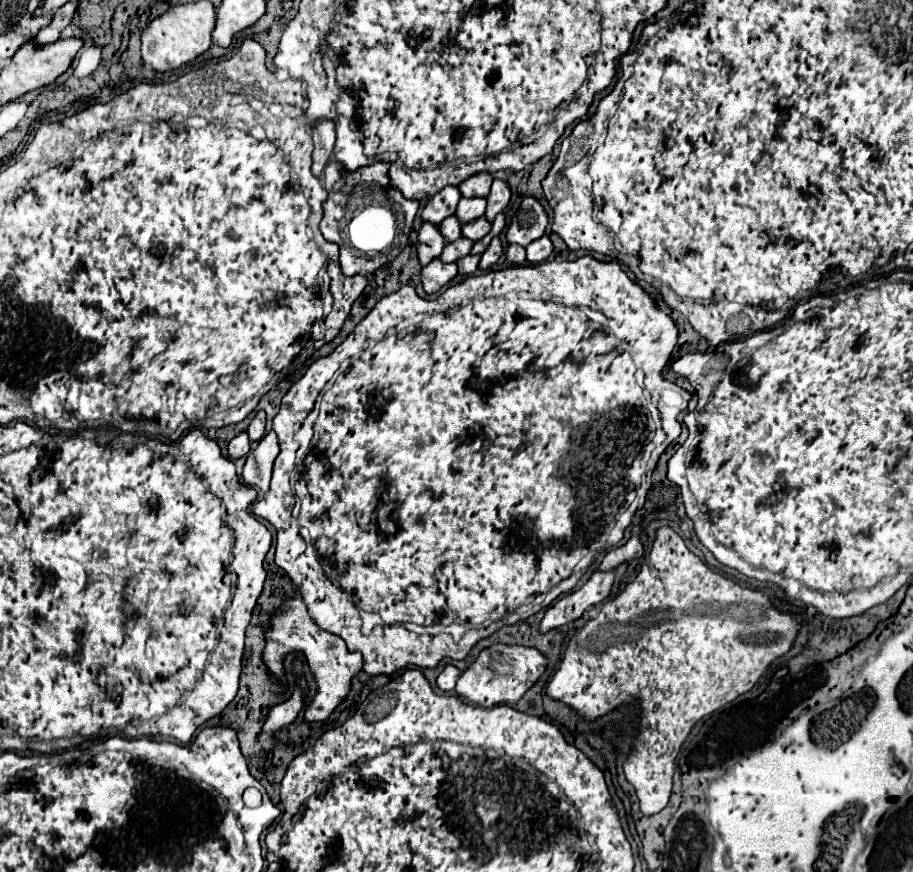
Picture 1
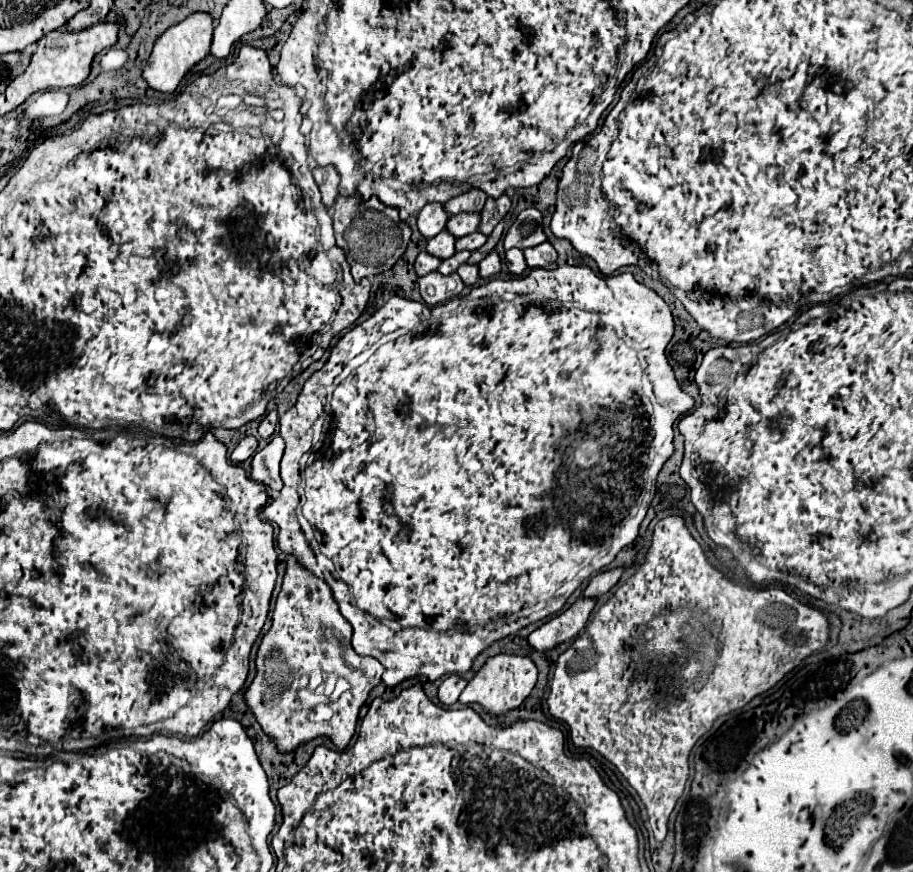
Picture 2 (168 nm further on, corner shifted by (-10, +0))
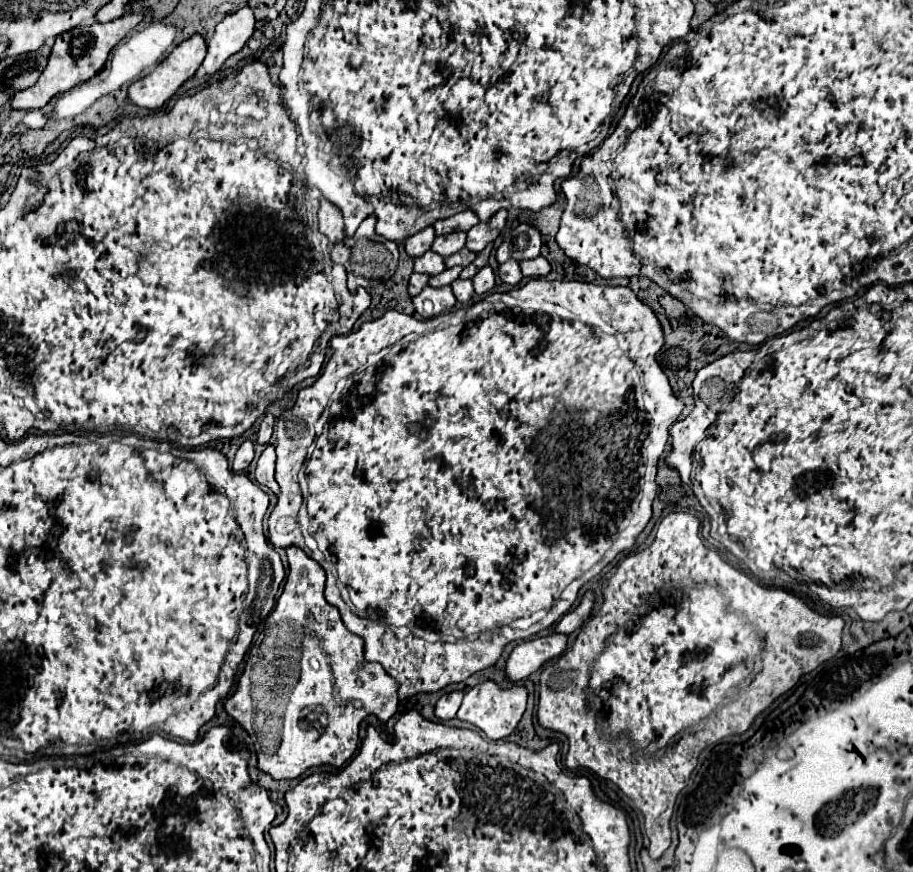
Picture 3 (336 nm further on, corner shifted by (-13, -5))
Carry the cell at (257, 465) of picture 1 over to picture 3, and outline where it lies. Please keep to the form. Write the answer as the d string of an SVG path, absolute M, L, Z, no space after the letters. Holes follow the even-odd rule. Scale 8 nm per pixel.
M267 445L265 451L261 453L259 461L257 461L257 467L255 467L255 481L259 485L269 487L277 495L279 493L279 485L277 485L273 475L275 475L275 447Z

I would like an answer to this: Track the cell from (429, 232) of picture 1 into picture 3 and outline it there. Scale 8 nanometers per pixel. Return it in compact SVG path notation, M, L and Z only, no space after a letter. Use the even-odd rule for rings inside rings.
M413 273L411 279L409 279L409 295L415 297L417 293L421 293L421 289L427 285L429 281L429 275L423 275L423 273Z

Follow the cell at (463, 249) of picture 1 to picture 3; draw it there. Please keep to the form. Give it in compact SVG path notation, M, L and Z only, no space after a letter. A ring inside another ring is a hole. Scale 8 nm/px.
M451 267L451 269L445 269L443 273L439 273L437 277L431 277L429 279L429 285L431 287L445 287L445 285L451 285L461 273L461 267Z

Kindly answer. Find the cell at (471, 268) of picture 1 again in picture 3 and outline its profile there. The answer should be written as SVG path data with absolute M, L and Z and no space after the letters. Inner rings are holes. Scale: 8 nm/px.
M457 279L457 281L453 281L451 283L451 289L453 289L453 295L455 295L455 299L459 301L459 303L467 303L467 301L471 301L471 297L475 295L473 293L473 283L471 283L471 279Z

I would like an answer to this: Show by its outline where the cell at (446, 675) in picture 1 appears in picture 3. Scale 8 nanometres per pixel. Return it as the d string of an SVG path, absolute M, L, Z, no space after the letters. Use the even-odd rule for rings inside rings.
M451 691L451 693L443 695L435 705L435 717L441 721L453 719L461 705L461 699L463 699L463 691Z

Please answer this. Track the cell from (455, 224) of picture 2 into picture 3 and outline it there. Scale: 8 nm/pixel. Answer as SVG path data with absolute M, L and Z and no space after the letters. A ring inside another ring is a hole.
M453 231L453 233L449 233L449 235L437 237L437 239L433 241L433 245L431 245L431 251L435 251L435 253L441 255L441 257L449 257L449 255L453 255L455 251L459 251L461 247L465 247L465 233Z

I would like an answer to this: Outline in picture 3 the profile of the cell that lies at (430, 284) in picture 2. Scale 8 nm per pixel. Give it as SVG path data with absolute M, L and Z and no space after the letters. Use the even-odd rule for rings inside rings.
M425 287L417 297L413 297L413 303L415 303L415 309L421 317L425 319L431 319L435 315L441 315L441 313L447 313L451 311L457 301L453 299L453 291L451 287Z

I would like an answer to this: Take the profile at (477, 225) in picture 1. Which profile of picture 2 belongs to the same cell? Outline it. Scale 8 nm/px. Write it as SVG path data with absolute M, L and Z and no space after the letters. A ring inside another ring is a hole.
M472 232L472 234L468 234L468 236L458 238L458 240L456 240L456 248L458 248L458 250L470 250L470 252L474 252L474 250L478 250L480 246L484 246L486 240L488 240L488 236L484 236L482 232Z

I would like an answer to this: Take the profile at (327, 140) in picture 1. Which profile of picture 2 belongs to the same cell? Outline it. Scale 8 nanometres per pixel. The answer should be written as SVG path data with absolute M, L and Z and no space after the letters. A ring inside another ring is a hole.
M318 166L312 170L320 192L322 192L322 202L330 208L338 196L338 182L340 182L340 174L336 172L334 166Z

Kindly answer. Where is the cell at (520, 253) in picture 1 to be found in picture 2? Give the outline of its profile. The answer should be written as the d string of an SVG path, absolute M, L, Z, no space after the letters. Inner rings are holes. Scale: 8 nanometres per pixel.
M510 248L506 250L506 262L508 262L508 270L512 274L522 274L526 272L528 264L526 264L526 258L524 258L524 252L520 248Z

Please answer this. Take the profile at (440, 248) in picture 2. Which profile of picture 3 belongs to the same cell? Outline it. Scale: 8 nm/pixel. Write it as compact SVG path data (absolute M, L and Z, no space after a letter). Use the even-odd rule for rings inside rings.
M427 251L425 255L417 257L415 259L415 267L413 267L413 273L427 273L427 275L439 275L445 271L445 263L443 263L443 257L433 253L433 251Z

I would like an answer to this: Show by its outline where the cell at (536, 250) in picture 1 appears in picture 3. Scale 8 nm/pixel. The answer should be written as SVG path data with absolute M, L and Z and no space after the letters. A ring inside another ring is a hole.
M537 257L537 259L529 259L529 261L521 261L521 273L527 279L537 279L537 277L545 277L551 271L551 265L545 257Z

